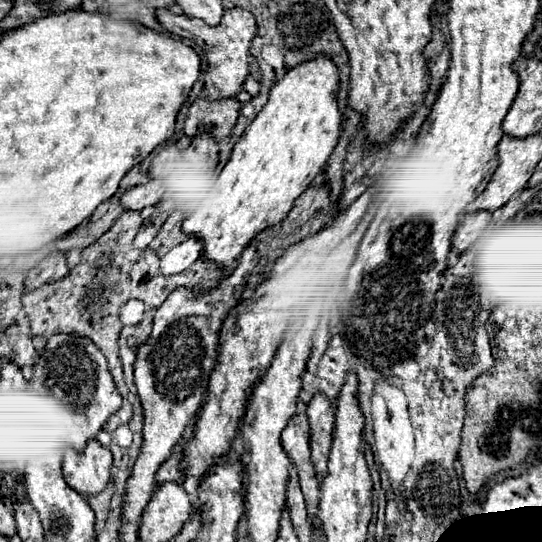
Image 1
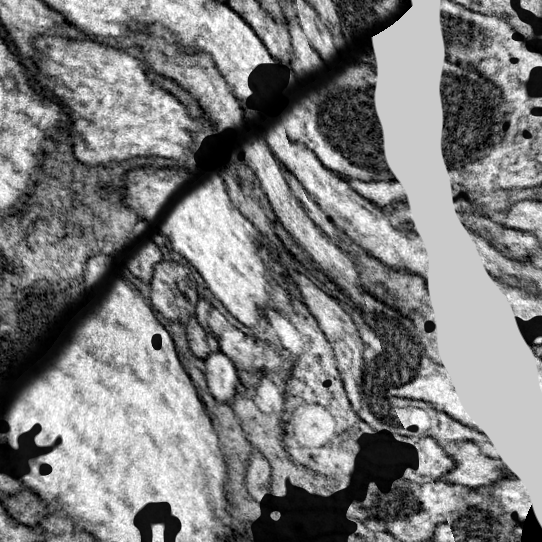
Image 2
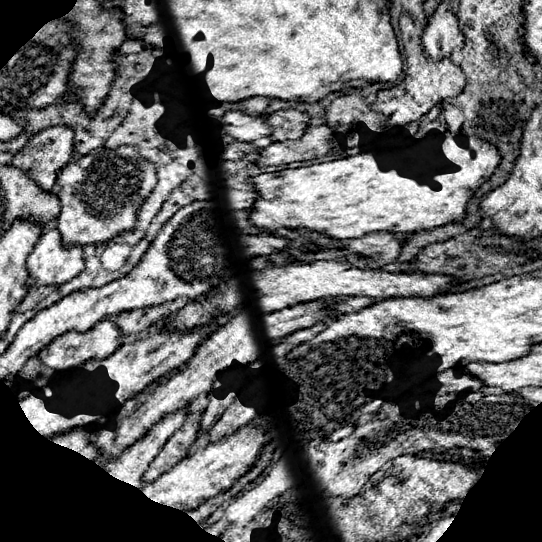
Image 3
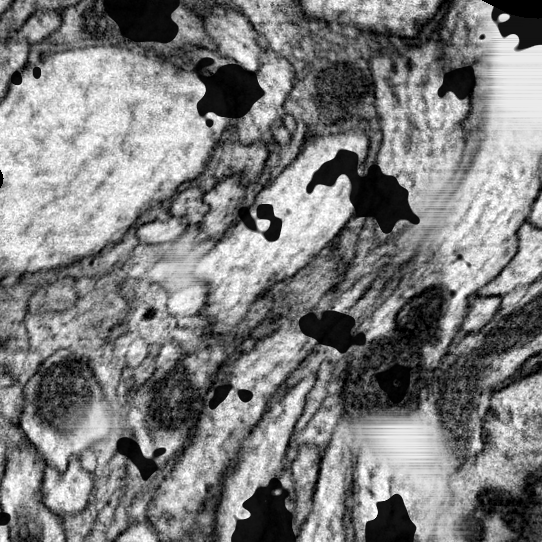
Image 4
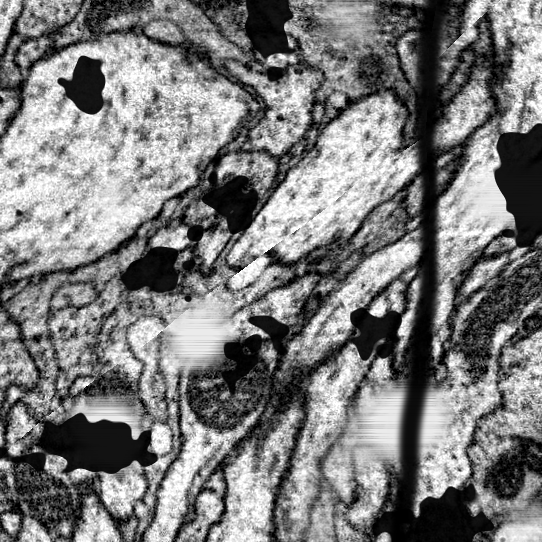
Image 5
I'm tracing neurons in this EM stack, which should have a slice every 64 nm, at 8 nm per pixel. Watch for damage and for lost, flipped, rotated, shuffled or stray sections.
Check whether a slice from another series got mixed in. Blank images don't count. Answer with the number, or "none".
none

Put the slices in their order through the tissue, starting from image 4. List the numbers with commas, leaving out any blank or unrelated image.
4, 1, 3, 5, 2

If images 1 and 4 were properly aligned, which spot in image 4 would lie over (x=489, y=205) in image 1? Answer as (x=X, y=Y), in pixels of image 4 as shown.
(x=501, y=291)

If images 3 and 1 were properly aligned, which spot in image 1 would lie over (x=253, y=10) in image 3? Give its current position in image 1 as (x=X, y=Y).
(x=60, y=117)

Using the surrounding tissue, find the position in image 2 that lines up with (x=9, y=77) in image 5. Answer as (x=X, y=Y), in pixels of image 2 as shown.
(x=25, y=502)

